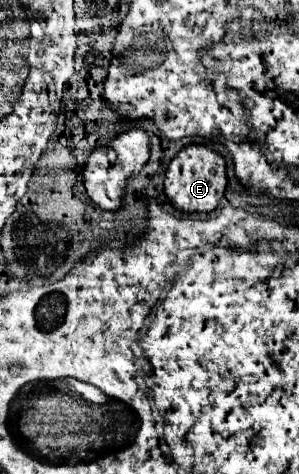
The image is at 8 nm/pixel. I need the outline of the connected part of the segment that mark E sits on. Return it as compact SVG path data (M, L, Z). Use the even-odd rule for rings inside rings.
M187 146L177 154L175 160L171 160L163 190L167 198L171 200L173 208L177 208L179 212L183 214L207 212L209 214L219 206L225 186L227 186L225 160L217 152L209 150L207 146Z

